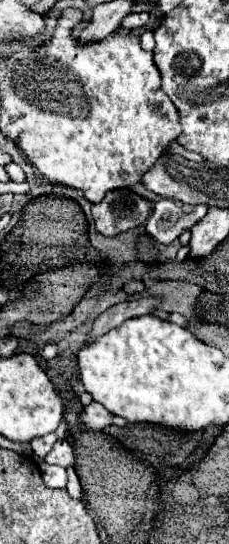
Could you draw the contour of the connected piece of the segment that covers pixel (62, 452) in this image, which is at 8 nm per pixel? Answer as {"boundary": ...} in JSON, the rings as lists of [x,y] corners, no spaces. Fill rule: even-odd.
{"boundary":[[[58,440],[58,444],[52,448],[50,456],[44,458],[46,464],[58,464],[62,468],[70,468],[74,466],[74,452],[72,446],[66,440]]]}

